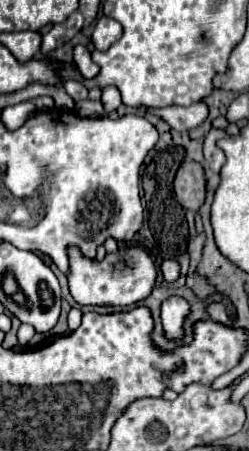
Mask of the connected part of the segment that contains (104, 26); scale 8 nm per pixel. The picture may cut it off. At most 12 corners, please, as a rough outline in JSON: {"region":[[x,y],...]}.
{"region":[[101,16],[91,42],[106,51],[121,38],[121,24]]}

